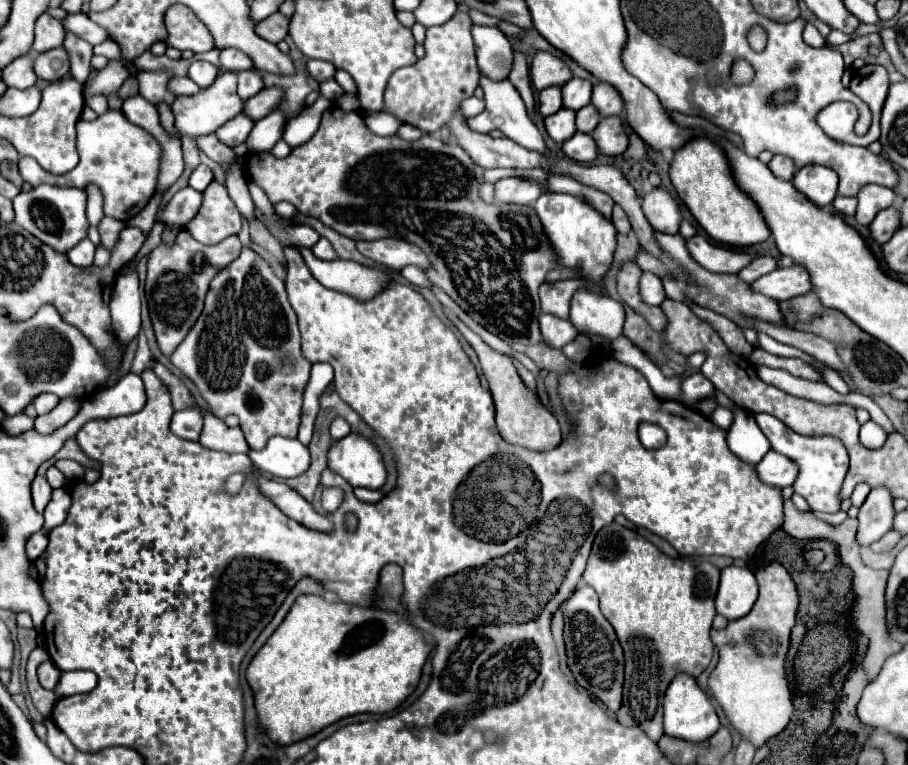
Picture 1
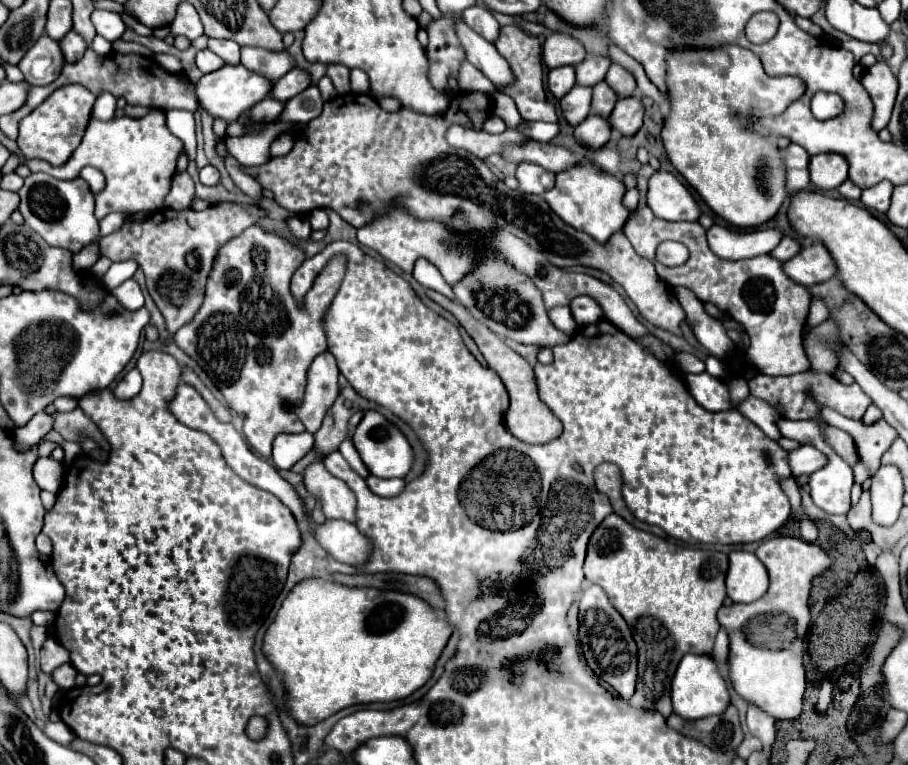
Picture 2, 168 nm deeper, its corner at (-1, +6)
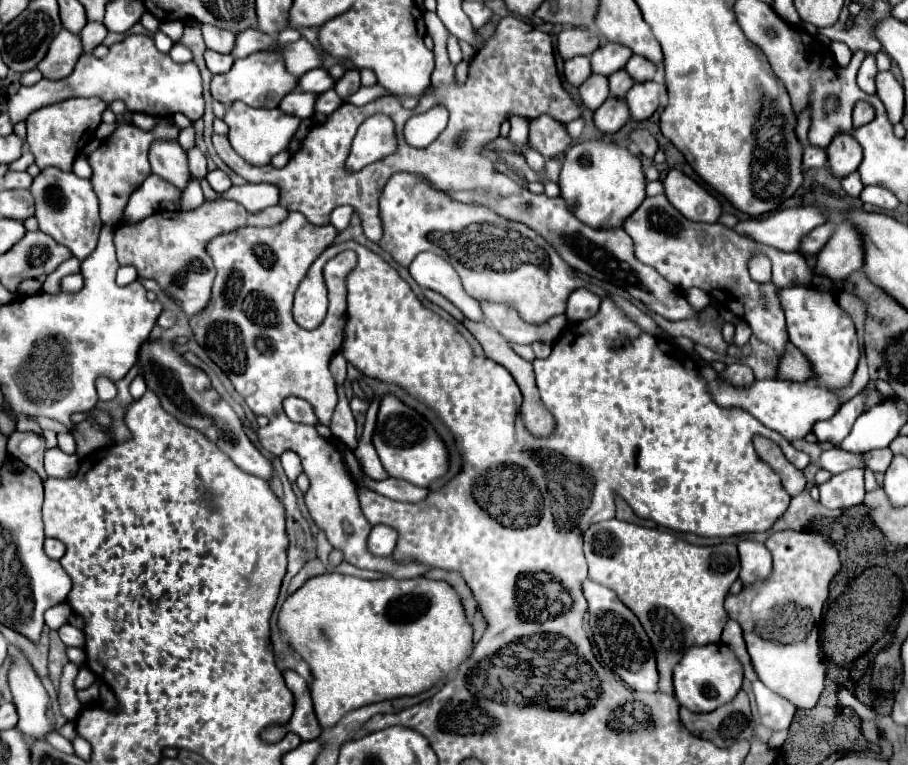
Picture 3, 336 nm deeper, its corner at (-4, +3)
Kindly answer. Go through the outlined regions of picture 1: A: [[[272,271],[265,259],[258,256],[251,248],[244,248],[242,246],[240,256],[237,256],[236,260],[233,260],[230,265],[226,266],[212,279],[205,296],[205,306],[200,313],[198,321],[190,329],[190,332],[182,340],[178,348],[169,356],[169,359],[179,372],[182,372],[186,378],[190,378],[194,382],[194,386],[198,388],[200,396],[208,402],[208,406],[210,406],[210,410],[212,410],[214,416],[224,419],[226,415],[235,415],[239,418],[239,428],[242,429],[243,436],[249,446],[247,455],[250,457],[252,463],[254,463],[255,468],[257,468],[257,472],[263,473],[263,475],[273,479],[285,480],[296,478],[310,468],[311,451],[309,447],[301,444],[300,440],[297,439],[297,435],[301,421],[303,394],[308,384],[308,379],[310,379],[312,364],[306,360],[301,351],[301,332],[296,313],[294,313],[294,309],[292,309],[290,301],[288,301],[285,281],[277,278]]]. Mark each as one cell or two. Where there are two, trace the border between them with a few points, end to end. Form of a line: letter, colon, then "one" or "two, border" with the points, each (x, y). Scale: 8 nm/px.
A: two, border (296, 438), (274, 435), (263, 448), (257, 450), (249, 449)

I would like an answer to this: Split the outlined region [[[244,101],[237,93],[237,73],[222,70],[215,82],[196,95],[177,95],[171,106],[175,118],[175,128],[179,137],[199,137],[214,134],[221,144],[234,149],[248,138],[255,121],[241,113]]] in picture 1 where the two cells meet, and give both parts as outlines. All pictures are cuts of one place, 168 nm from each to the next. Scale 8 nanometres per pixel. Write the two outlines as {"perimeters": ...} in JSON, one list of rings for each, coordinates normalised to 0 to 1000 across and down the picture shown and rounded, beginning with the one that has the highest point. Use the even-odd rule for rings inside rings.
{"perimeters":[[[[244,92],[237,107],[216,124],[195,124],[188,139],[197,179],[219,179],[236,174],[241,165],[265,149],[269,132],[261,122],[261,95]]],[[[265,148],[256,154],[256,157],[251,157],[250,161],[244,162],[244,165],[241,165],[235,175],[243,188],[251,190],[252,193],[258,195],[259,191],[270,187],[280,162],[281,158],[278,158],[276,153]]]]}

